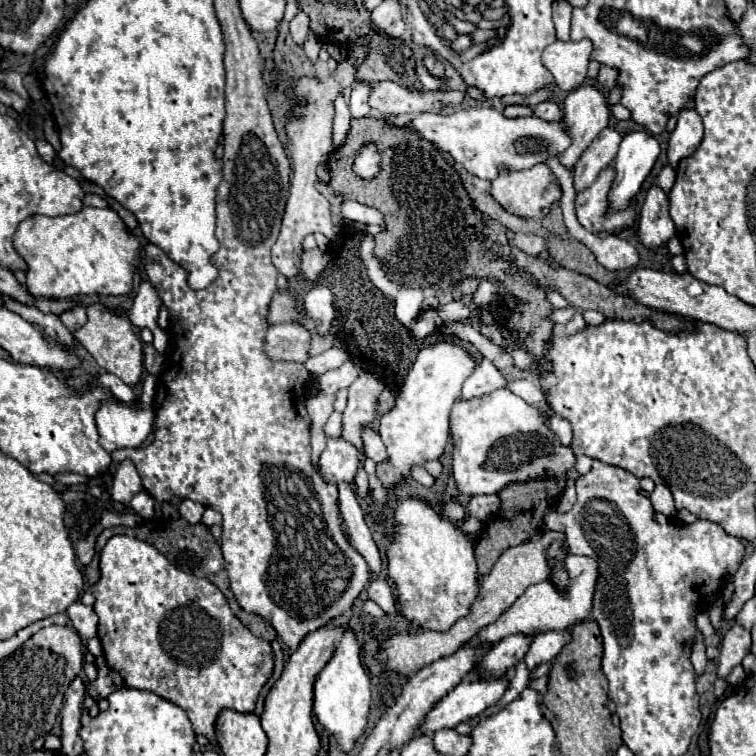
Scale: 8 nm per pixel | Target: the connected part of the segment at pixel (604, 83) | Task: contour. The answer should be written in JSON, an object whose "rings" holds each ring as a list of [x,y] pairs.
{"rings":[[[600,66],[600,72],[598,72],[598,86],[604,88],[604,90],[610,90],[616,86],[616,76],[618,72],[614,68],[608,68],[608,66]]]}

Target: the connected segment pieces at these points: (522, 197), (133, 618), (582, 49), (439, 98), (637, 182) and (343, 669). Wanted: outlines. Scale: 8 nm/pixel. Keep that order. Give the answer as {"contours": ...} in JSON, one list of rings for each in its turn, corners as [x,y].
{"contours":[[[[536,164],[528,170],[500,170],[500,176],[492,180],[492,196],[510,214],[522,218],[544,218],[550,212],[552,202],[560,200],[562,192],[550,168],[546,164]]],[[[112,536],[108,540],[108,544],[104,546],[102,554],[100,554],[100,580],[90,588],[96,602],[94,602],[94,612],[98,614],[98,638],[102,642],[102,648],[104,648],[104,660],[108,664],[108,668],[116,670],[122,680],[124,680],[124,686],[130,686],[130,688],[138,688],[138,690],[150,690],[178,706],[182,706],[192,722],[192,728],[196,734],[202,734],[206,736],[212,744],[216,744],[216,736],[214,736],[214,722],[220,714],[220,710],[224,708],[232,708],[232,710],[240,710],[240,712],[254,712],[254,704],[256,704],[256,698],[262,690],[262,686],[266,684],[266,680],[270,678],[272,674],[272,668],[274,668],[274,656],[272,656],[272,648],[266,640],[260,640],[256,636],[252,636],[252,632],[232,614],[224,594],[206,578],[198,578],[194,574],[188,574],[188,572],[182,572],[178,570],[172,562],[168,562],[166,556],[162,556],[152,544],[148,542],[142,542],[138,538],[130,538],[130,536]]],[[[556,40],[542,52],[542,64],[552,72],[556,78],[556,86],[564,92],[572,92],[574,88],[582,86],[586,80],[586,68],[590,62],[592,42],[562,42]]],[[[376,82],[370,92],[370,106],[382,116],[440,112],[464,102],[464,94],[456,90],[408,90],[396,82]]],[[[646,130],[630,132],[622,138],[614,160],[616,176],[608,192],[608,214],[630,206],[642,182],[650,174],[658,154],[660,146],[656,138]]],[[[344,630],[344,638],[340,640],[332,660],[318,674],[314,684],[314,716],[318,724],[336,740],[342,752],[350,752],[358,738],[364,734],[370,714],[370,678],[360,660],[360,646],[354,638],[354,632]]]]}

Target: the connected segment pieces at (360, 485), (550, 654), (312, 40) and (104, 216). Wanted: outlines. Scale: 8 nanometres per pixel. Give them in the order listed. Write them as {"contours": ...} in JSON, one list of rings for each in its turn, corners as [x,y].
{"contours":[[[[360,466],[358,472],[356,472],[354,484],[356,484],[356,488],[358,488],[358,496],[360,496],[360,498],[366,498],[366,494],[368,494],[368,476],[366,476],[366,472],[364,472],[362,466]]],[[[570,628],[564,630],[552,630],[552,632],[542,632],[534,638],[530,650],[526,652],[524,660],[528,664],[528,668],[536,668],[536,664],[544,664],[544,662],[552,662],[560,650],[572,640],[572,632]]],[[[310,30],[308,38],[304,44],[304,51],[306,51],[307,57],[313,62],[314,59],[318,59],[318,53],[321,48],[321,43],[318,37]]],[[[82,208],[68,216],[30,216],[16,234],[14,248],[28,264],[26,282],[36,298],[68,300],[74,296],[130,294],[134,270],[140,262],[138,240],[126,232],[120,216],[110,208]]]]}

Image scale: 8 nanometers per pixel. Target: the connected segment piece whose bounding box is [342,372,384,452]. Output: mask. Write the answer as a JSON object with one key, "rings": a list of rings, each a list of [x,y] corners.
{"rings":[[[360,374],[348,386],[348,404],[342,412],[342,436],[352,442],[362,452],[360,428],[364,424],[372,424],[376,420],[378,396],[384,390],[384,384],[374,374]]]}

